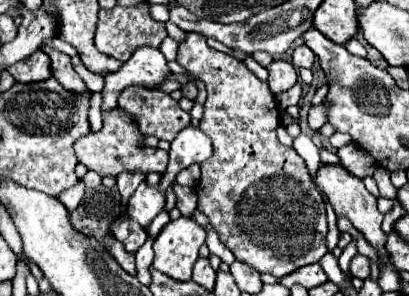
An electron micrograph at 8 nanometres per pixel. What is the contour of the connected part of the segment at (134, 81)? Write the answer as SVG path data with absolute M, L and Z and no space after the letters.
M138 47L132 57L122 65L120 71L104 77L102 89L102 111L108 111L118 105L118 95L129 85L148 85L156 87L170 73L166 57L156 47Z

